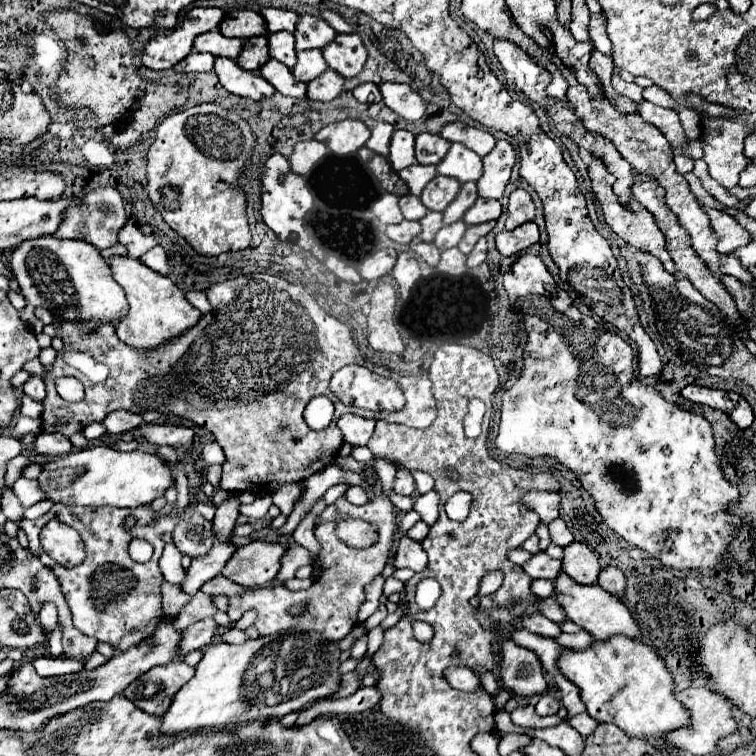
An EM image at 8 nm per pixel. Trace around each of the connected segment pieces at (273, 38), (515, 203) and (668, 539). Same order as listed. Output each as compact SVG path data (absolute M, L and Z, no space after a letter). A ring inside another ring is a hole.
M274 32L268 38L268 48L270 56L286 64L288 68L294 68L296 64L296 50L294 50L294 34L290 32Z
M514 190L510 194L508 202L508 220L506 220L506 230L514 230L522 226L524 222L534 220L536 216L536 206L526 190Z
M520 256L504 274L504 288L512 308L524 318L528 344L524 348L522 376L502 396L496 448L520 452L528 458L552 456L562 462L578 474L604 522L628 544L646 550L662 564L680 570L716 566L732 540L732 532L740 526L740 518L726 512L726 506L738 500L738 490L720 470L710 424L702 416L666 402L652 386L642 384L634 372L634 350L616 332L598 322L572 320L568 316L572 308L570 296L556 286L538 256ZM552 324L568 324L568 338Z

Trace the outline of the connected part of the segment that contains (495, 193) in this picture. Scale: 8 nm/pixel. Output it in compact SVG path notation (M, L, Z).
M498 140L494 150L488 156L484 156L482 162L484 162L484 174L478 180L478 196L500 200L514 166L512 144L508 140Z

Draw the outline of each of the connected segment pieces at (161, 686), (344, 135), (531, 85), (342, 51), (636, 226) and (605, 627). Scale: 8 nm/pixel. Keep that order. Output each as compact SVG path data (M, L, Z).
M182 660L172 664L150 668L140 680L134 680L124 696L132 700L140 710L160 716L172 702L178 688L182 688L194 676L194 668Z
M342 120L324 126L314 138L324 142L336 156L346 156L366 144L370 130L362 120Z
M494 40L494 54L498 56L502 68L514 74L516 86L530 98L530 102L558 102L546 94L550 74L524 50L508 40Z
M338 34L332 44L322 48L322 54L328 66L344 78L358 76L368 58L368 52L358 34Z
M598 158L592 160L592 164L588 166L588 176L590 176L590 180L592 180L592 190L594 190L594 194L596 194L598 202L600 202L600 206L602 206L606 224L608 224L624 242L628 242L630 246L636 246L636 250L640 250L640 252L648 252L650 256L658 258L658 260L662 262L662 266L664 266L666 272L676 274L676 266L674 266L670 254L666 252L666 238L664 238L662 230L658 228L654 216L652 216L644 206L640 206L638 202L628 204L628 206L622 206L622 204L618 202L618 196L616 196L614 190L612 190L612 182L614 182L616 178L606 172L602 160L598 160Z
M560 572L560 576L556 578L556 598L558 604L564 608L568 620L582 626L596 640L610 640L612 636L620 636L620 634L636 640L640 634L640 628L634 624L634 618L628 612L628 608L622 604L622 600L602 590L598 584L590 584L590 586L576 584L568 574Z

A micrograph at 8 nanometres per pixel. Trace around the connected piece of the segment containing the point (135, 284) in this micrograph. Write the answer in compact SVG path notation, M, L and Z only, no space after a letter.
M112 256L106 260L112 270L112 278L118 280L128 300L128 314L116 324L116 334L124 344L134 348L156 348L158 344L182 334L200 320L200 312L184 298L184 292L168 278L152 272L146 264L130 256Z

